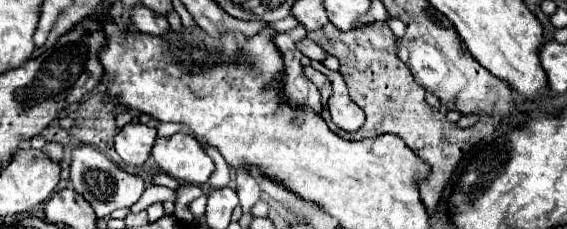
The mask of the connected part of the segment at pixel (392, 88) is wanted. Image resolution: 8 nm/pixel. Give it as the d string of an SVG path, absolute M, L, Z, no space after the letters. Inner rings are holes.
M327 23L317 31L309 31L307 37L313 39L319 47L323 47L327 55L333 55L339 59L339 73L345 79L349 97L367 115L367 121L357 133L339 131L339 135L343 135L345 139L355 139L355 141L373 139L385 133L401 137L405 145L429 165L429 173L423 179L423 185L419 185L419 195L427 209L435 209L441 199L443 187L447 185L463 153L469 147L473 147L479 139L493 133L491 115L483 115L477 121L477 125L461 129L455 123L447 121L447 117L439 109L427 105L425 89L415 81L409 67L403 61L399 61L399 57L393 51L395 41L393 41L393 33L387 23L375 23L373 27L355 29L347 33ZM319 33L329 33L329 41L325 43ZM417 119L423 119L423 123L417 125Z

